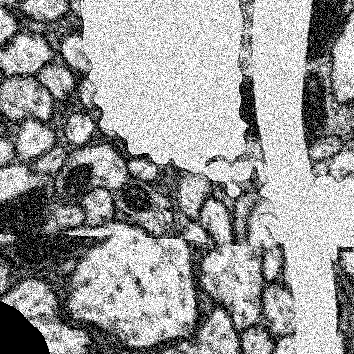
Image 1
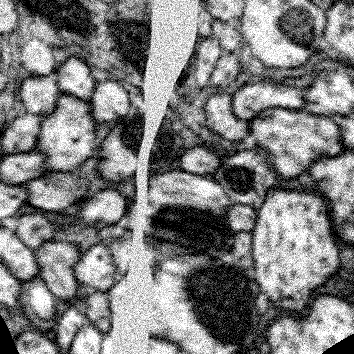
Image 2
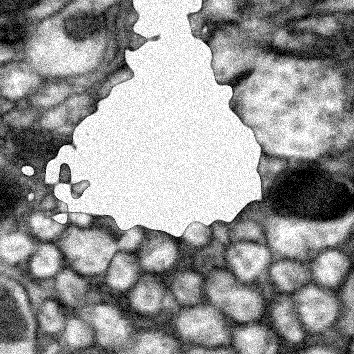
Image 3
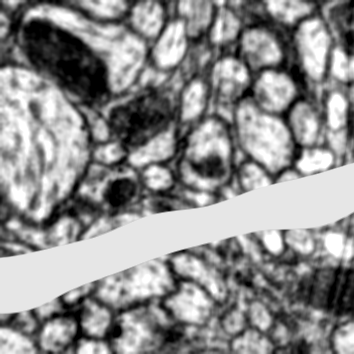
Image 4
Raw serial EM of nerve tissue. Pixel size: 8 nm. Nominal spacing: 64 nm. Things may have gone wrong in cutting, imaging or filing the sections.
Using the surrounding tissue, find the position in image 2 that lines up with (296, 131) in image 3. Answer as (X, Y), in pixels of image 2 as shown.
(277, 262)

